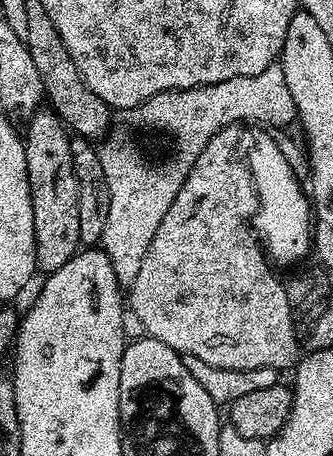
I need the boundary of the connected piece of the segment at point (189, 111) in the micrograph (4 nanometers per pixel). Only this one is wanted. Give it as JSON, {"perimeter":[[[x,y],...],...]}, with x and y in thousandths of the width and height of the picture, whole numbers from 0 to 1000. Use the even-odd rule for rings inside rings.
{"perimeter":[[[829,138],[778,162],[730,171],[682,171],[682,180],[553,193],[535,202],[480,202],[396,239],[384,254],[411,281],[511,298],[520,327],[474,360],[447,360],[417,327],[363,307],[318,305],[300,318],[327,450],[321,496],[309,496],[297,542],[333,566],[333,592],[345,592],[351,621],[366,627],[405,618],[405,601],[417,601],[429,557],[441,557],[441,539],[453,539],[477,487],[489,487],[514,443],[526,443],[526,425],[538,425],[550,399],[562,399],[586,346],[598,346],[610,320],[622,320],[646,294],[676,281],[733,274],[733,263],[748,272],[811,272],[820,285],[856,285],[871,279],[868,270],[892,263],[892,243],[886,215],[874,215],[874,197],[862,197],[862,171],[850,171],[841,138]]]}

